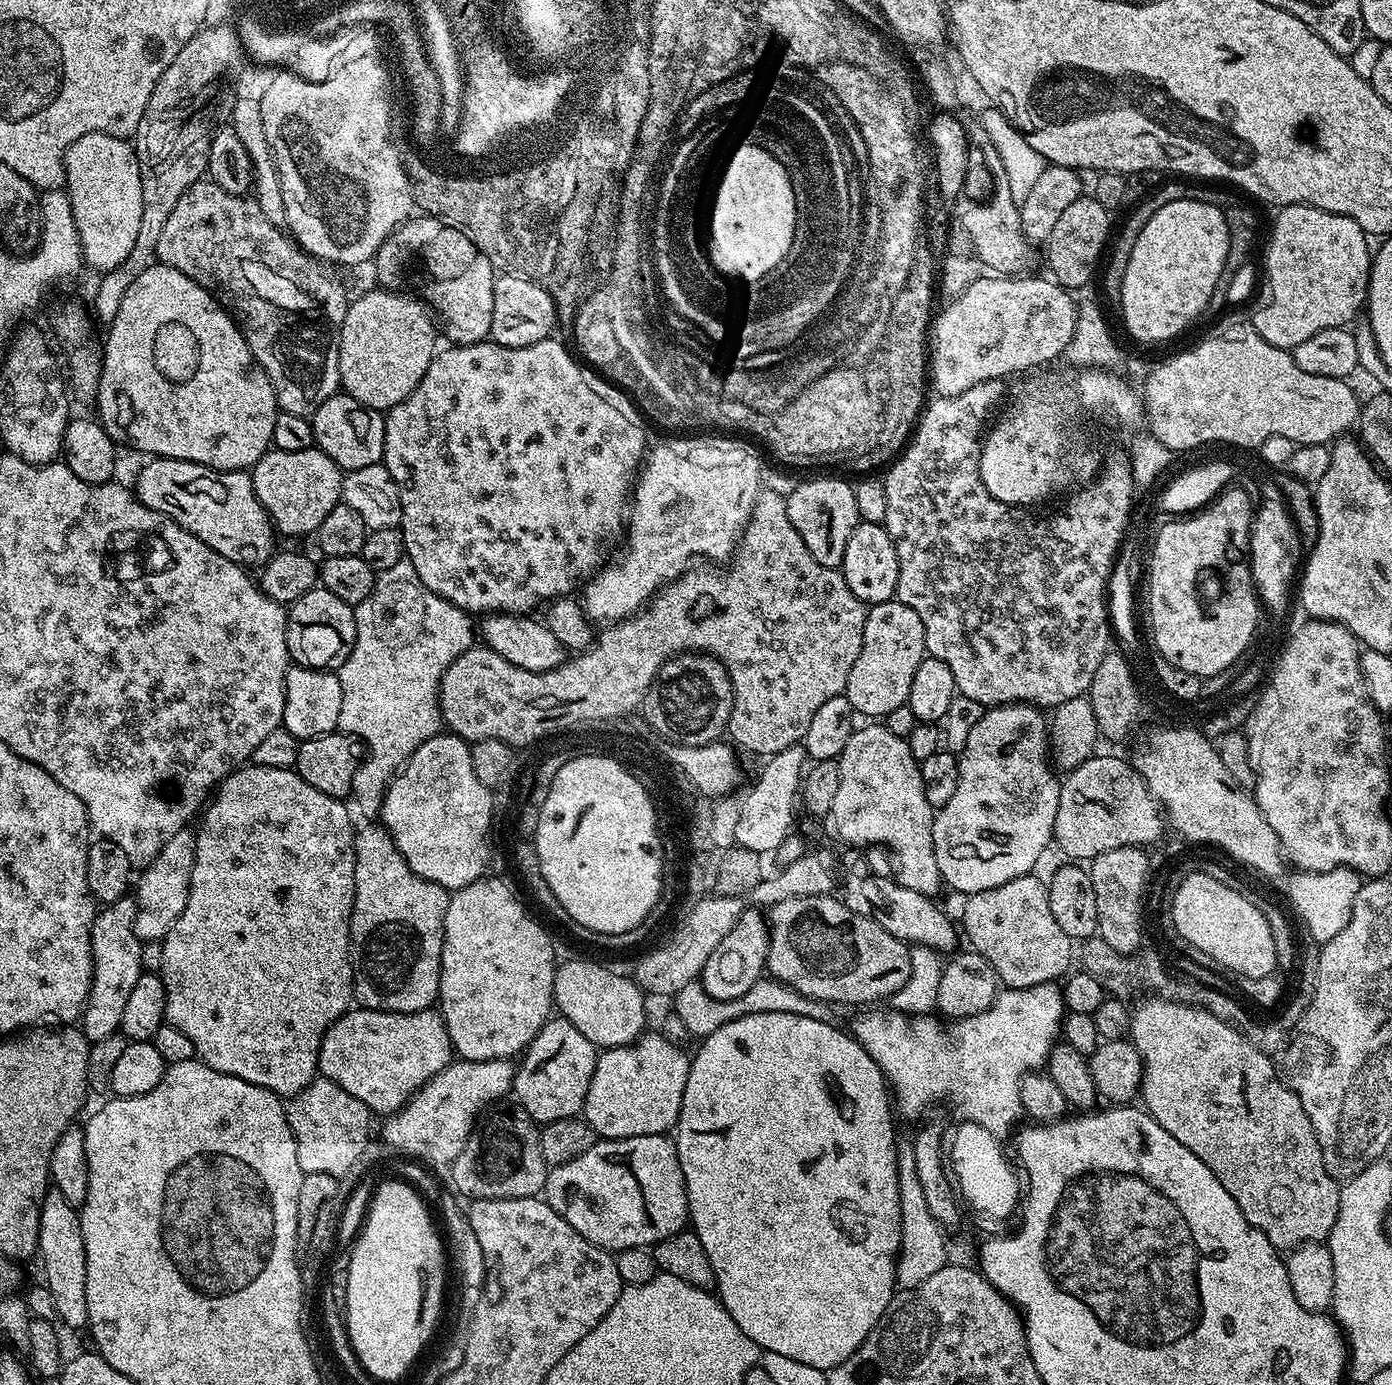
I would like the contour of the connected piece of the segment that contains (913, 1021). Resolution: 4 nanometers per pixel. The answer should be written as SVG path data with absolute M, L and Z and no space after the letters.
M1055 983L1029 988L1004 988L996 993L988 1009L964 1019L953 1019L949 1024L940 1018L935 1020L936 1016L932 1014L872 1011L876 1010L861 1011L864 1013L853 1022L850 1032L882 1070L899 1115L901 1112L906 1119L919 1121L924 1108L931 1104L953 1104L965 1121L985 1127L997 1138L1004 1138L1008 1131L1011 1133L1021 1123L1020 1080L1029 1072L1047 1065L1048 1056L1061 1035L1066 1015L1063 991Z

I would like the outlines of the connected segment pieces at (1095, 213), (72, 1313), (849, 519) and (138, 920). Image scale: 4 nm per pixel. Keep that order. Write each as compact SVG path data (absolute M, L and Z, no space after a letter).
M1081 194L1074 202L1070 202L1065 212L1058 218L1054 230L1050 230L1050 238L1046 241L1048 248L1048 268L1051 279L1069 290L1084 288L1092 280L1092 275L1097 275L1096 263L1101 263L1106 249L1110 244L1112 220L1109 209L1098 202L1095 195Z
M50 1190L42 1202L40 1219L40 1247L38 1260L44 1263L43 1283L48 1286L57 1306L59 1323L68 1328L83 1329L88 1323L86 1310L86 1242L82 1242L82 1222L77 1208L66 1198Z
M808 480L792 493L789 491L786 499L788 517L794 522L794 530L802 534L806 550L810 550L822 566L840 568L846 554L846 542L850 542L850 534L854 534L857 524L861 523L852 484L844 480Z
M185 826L158 850L158 858L150 862L148 867L139 873L134 884L136 916L133 918L136 936L141 942L150 940L163 941L165 934L174 926L178 914L186 906L186 898L190 894L190 874L194 874L194 850L196 834L191 827Z

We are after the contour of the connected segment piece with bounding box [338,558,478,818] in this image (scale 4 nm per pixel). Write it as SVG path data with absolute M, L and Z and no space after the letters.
M407 558L400 560L395 566L390 566L390 570L379 573L374 582L374 590L370 590L370 598L355 605L354 611L354 650L338 670L342 682L342 714L338 714L338 722L339 731L360 737L366 749L366 759L356 769L350 793L351 799L356 799L355 811L368 816L364 818L376 818L379 817L384 791L392 777L403 768L414 750L422 746L422 742L441 731L440 679L450 662L454 662L462 653L474 647L478 632L469 613L446 602L446 598L434 594L434 590L426 590L426 586L422 586L418 570L414 570Z

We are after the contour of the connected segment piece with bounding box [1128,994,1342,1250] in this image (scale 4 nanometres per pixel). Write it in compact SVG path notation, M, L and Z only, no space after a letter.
M1148 994L1145 1000L1137 1002L1136 1008L1134 1004L1131 1014L1132 1021L1128 1036L1132 1045L1138 1050L1138 1054L1144 1059L1144 1077L1140 1083L1139 1095L1142 1100L1144 1096L1143 1107L1155 1118L1158 1126L1162 1126L1162 1130L1166 1130L1166 1134L1174 1134L1174 1138L1178 1138L1178 1142L1182 1142L1182 1146L1186 1146L1186 1150L1190 1150L1190 1154L1202 1158L1202 1162L1206 1162L1206 1166L1210 1166L1210 1174L1214 1174L1214 1178L1218 1178L1218 1182L1222 1182L1222 1186L1226 1186L1226 1194L1230 1194L1230 1198L1234 1198L1234 1202L1238 1202L1238 1210L1242 1210L1246 1222L1250 1222L1252 1228L1266 1234L1268 1241L1277 1250L1291 1250L1310 1240L1327 1241L1330 1230L1334 1226L1334 1218L1338 1216L1338 1206L1342 1199L1341 1185L1326 1170L1320 1143L1314 1134L1314 1126L1310 1126L1310 1118L1306 1114L1306 1110L1302 1110L1302 1102L1298 1102L1296 1095L1276 1075L1271 1058L1253 1046L1241 1032L1226 1026L1224 1022L1214 1018L1214 1014L1210 1014L1204 1008L1195 1008L1189 1004L1177 1004L1176 1001L1169 1000L1159 994Z

